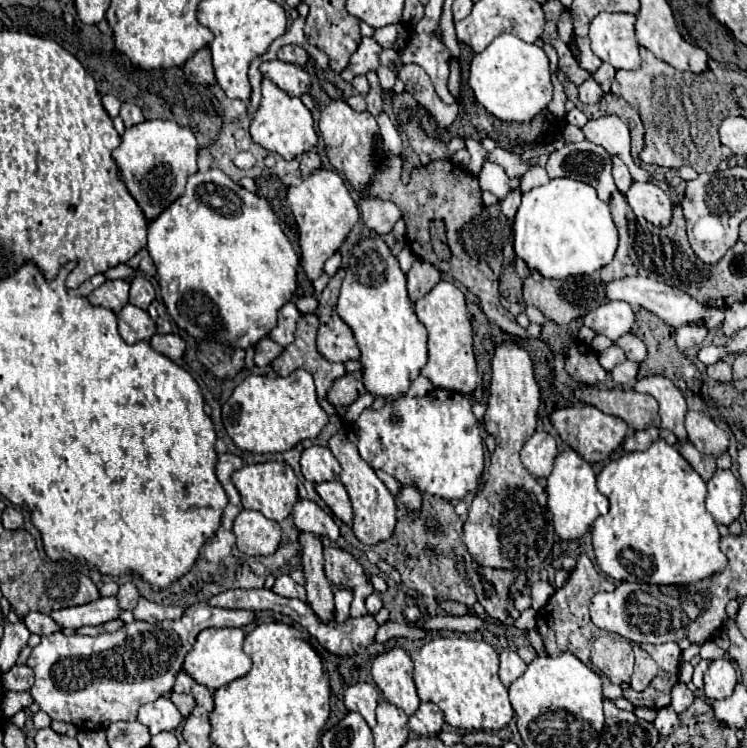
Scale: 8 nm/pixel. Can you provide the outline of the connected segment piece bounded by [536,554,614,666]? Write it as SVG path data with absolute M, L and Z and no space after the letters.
M580 554L578 564L572 570L572 574L570 574L568 582L564 584L564 588L554 592L550 602L536 616L538 632L544 640L548 656L558 656L562 652L570 652L578 660L582 660L586 666L592 666L590 648L592 648L594 640L602 634L602 630L590 620L588 604L590 604L590 598L596 592L606 592L606 590L614 590L614 582L610 578L606 578L602 572L598 572L596 566L592 564L592 560L586 554Z

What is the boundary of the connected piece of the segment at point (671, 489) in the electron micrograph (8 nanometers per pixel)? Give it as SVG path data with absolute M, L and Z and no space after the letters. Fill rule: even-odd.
M656 440L644 452L610 460L598 474L598 490L608 496L610 512L594 522L592 544L598 566L610 578L682 586L726 568L718 526L704 506L706 482L674 446Z

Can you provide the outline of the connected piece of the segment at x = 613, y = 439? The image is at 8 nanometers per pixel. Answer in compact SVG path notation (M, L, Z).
M590 404L554 410L550 414L550 424L558 432L562 442L568 444L572 450L576 450L590 464L610 458L612 452L622 446L622 442L626 438L626 432L628 432L628 426L626 426L626 422L622 418L604 414L604 412L600 412L598 408L594 408Z

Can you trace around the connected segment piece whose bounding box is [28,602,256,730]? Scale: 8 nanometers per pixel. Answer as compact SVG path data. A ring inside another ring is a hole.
M198 602L186 608L186 614L178 620L164 620L158 624L148 622L132 622L124 624L120 630L112 634L100 636L64 636L62 632L54 632L50 636L42 636L42 642L32 650L28 658L28 666L34 670L36 682L30 690L34 702L46 712L52 720L62 720L74 724L78 730L104 730L108 724L118 720L136 720L140 706L146 702L154 702L156 698L172 692L174 678L182 670L184 656L192 650L196 636L206 628L226 628L226 626L244 626L252 622L256 614L252 610L224 610L212 608L206 602Z

